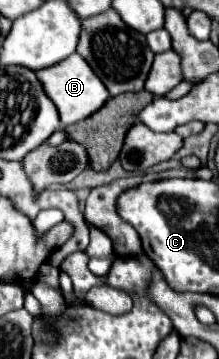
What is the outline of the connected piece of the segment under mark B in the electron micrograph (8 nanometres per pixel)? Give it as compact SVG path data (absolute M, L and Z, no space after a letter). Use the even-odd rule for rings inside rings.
M77 52L71 54L69 58L65 58L63 62L51 66L51 68L39 70L37 76L43 82L43 88L45 88L47 96L55 102L63 126L75 124L75 122L85 120L87 116L95 114L95 110L99 110L109 98L109 92L103 86L103 82L99 80L99 76L91 70L91 66L85 62L85 58L79 56Z

